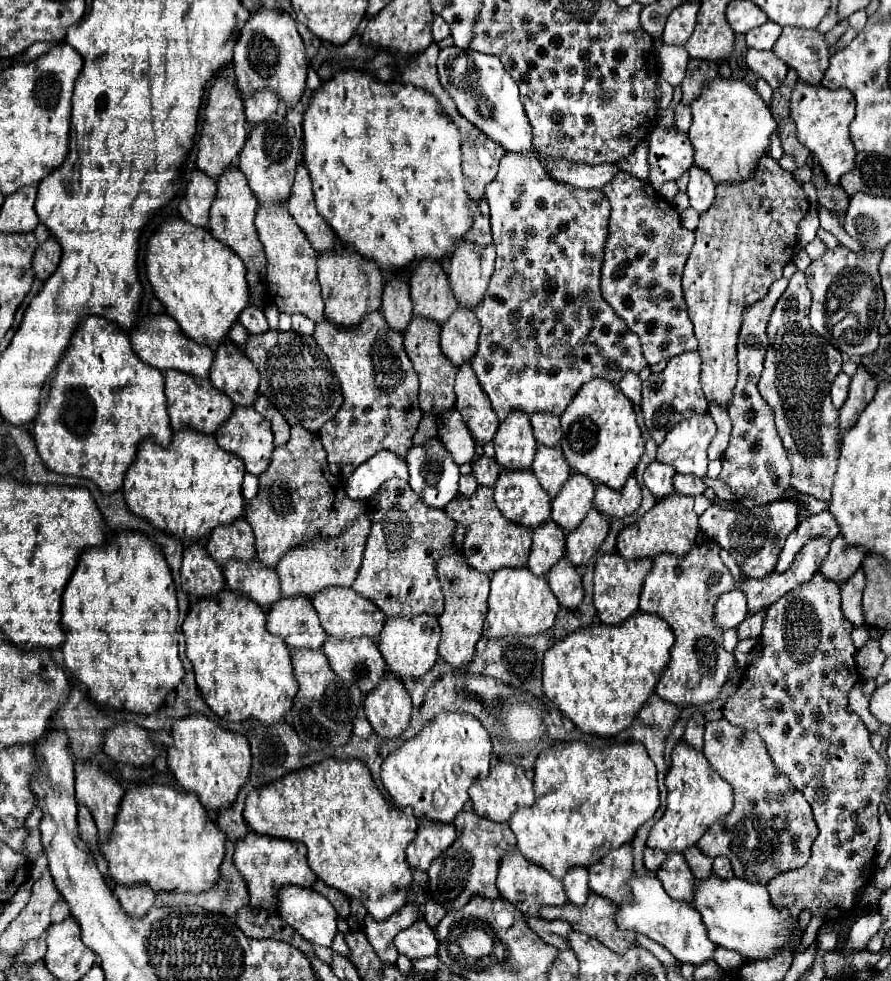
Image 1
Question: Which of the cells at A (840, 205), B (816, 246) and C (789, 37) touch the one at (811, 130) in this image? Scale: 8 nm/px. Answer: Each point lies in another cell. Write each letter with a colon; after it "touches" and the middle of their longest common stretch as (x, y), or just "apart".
A: touches (825, 176)
B: apart
C: touches (809, 82)

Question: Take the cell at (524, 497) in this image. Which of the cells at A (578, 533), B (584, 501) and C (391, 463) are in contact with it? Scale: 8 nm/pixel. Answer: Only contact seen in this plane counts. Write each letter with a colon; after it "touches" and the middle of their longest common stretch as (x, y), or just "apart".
A: apart
B: touches (550, 506)
C: apart

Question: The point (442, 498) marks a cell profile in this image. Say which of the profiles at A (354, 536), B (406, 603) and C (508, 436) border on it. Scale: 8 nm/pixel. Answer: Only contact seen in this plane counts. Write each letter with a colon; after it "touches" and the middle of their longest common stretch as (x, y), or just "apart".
A: apart
B: touches (422, 498)
C: apart

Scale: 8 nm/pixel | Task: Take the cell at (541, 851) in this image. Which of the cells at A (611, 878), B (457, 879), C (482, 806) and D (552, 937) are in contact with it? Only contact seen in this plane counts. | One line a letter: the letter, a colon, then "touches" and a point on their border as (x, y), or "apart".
A: touches (606, 853)
B: touches (513, 833)
C: touches (528, 805)
D: apart

